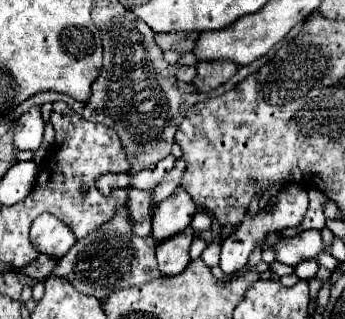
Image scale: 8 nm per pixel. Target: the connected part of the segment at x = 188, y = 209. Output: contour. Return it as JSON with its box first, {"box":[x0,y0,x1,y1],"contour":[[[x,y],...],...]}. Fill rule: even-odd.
{"box":[153,186,197,242],"contour":[[[179,186],[169,198],[159,202],[159,206],[153,212],[153,236],[157,242],[183,232],[189,228],[189,220],[195,216],[197,208],[189,192]]]}

